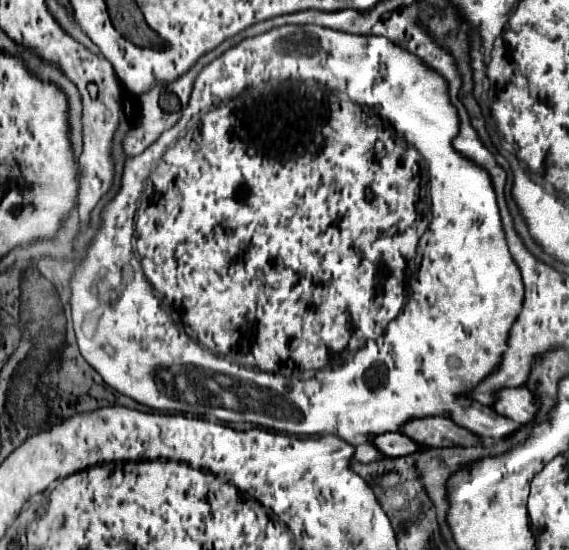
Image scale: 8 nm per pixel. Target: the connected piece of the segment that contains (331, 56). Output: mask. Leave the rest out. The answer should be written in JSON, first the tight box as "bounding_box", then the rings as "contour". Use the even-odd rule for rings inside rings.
{"bounding_box":[70,25,524,447],"contour":[[[282,25],[282,27],[276,27],[276,29],[270,29],[270,31],[266,31],[266,33],[262,33],[262,35],[258,35],[258,37],[250,37],[250,39],[244,39],[244,41],[240,41],[238,45],[234,45],[234,47],[230,47],[226,53],[222,53],[220,57],[216,57],[212,63],[208,63],[202,71],[200,71],[200,75],[196,77],[196,81],[194,81],[194,89],[192,89],[192,95],[190,95],[190,101],[188,101],[188,107],[182,111],[182,117],[178,119],[178,123],[174,125],[174,127],[170,127],[168,131],[164,131],[146,151],[142,151],[140,155],[136,155],[136,157],[128,157],[126,159],[126,163],[124,163],[124,173],[122,173],[122,183],[120,183],[120,189],[118,189],[118,193],[116,193],[116,197],[112,199],[112,201],[108,201],[106,203],[106,207],[102,209],[102,213],[100,213],[100,229],[98,229],[98,233],[94,235],[94,239],[90,241],[90,245],[88,245],[88,249],[86,249],[86,253],[84,253],[84,257],[82,257],[82,261],[80,261],[80,265],[76,265],[74,267],[74,271],[72,271],[72,277],[70,277],[70,291],[72,291],[72,297],[70,297],[70,307],[72,307],[72,319],[74,319],[74,331],[76,331],[76,339],[78,339],[78,345],[80,345],[80,353],[82,353],[82,357],[88,361],[88,365],[90,367],[94,367],[98,373],[100,373],[100,377],[104,379],[104,383],[108,383],[110,387],[114,387],[116,391],[120,391],[120,393],[124,393],[124,395],[128,395],[128,397],[132,397],[134,401],[138,401],[138,403],[142,403],[142,405],[146,405],[146,407],[150,407],[150,409],[156,409],[156,411],[166,411],[166,413],[182,413],[182,415],[186,415],[186,417],[206,417],[206,419],[218,419],[218,421],[224,421],[224,423],[250,423],[250,425],[256,425],[256,427],[264,427],[264,429],[272,429],[272,431],[280,431],[280,433],[290,433],[290,435],[336,435],[336,437],[340,437],[340,439],[344,439],[348,445],[352,445],[352,447],[358,447],[358,445],[374,445],[374,437],[378,437],[378,435],[382,435],[382,433],[396,433],[396,431],[400,431],[408,421],[414,421],[414,419],[424,419],[424,417],[446,417],[448,419],[448,415],[452,415],[452,403],[450,403],[450,399],[452,399],[452,395],[454,397],[468,397],[468,393],[474,389],[474,387],[478,387],[478,383],[482,383],[488,375],[492,375],[494,371],[496,371],[496,367],[500,367],[500,363],[502,363],[502,357],[504,357],[504,353],[506,353],[506,349],[508,349],[508,339],[510,339],[510,331],[512,331],[512,327],[514,327],[514,323],[516,323],[516,319],[518,319],[518,315],[520,315],[520,311],[522,311],[522,303],[524,303],[524,283],[522,283],[522,277],[520,277],[520,269],[518,269],[518,265],[514,263],[514,259],[512,259],[512,255],[510,255],[510,251],[508,251],[508,243],[506,243],[506,235],[504,235],[504,229],[502,229],[502,219],[500,219],[500,209],[498,209],[498,203],[496,203],[496,191],[494,191],[494,183],[492,183],[492,177],[490,177],[490,173],[488,171],[484,171],[484,167],[480,167],[480,165],[476,165],[474,161],[470,161],[466,155],[460,155],[460,151],[456,151],[454,149],[454,145],[452,145],[452,141],[456,139],[456,135],[460,133],[460,117],[458,117],[458,111],[456,111],[456,107],[452,105],[452,101],[450,101],[450,95],[448,95],[448,81],[442,77],[442,75],[438,75],[438,71],[436,69],[432,69],[432,67],[428,67],[420,57],[416,57],[416,55],[412,55],[412,53],[408,53],[408,51],[404,51],[400,45],[396,45],[396,43],[390,43],[388,39],[380,39],[380,37],[376,37],[376,35],[352,35],[352,33],[344,33],[344,31],[336,31],[336,29],[328,29],[328,27],[318,27],[318,25]],[[384,119],[386,121],[390,121],[390,125],[400,133],[400,135],[404,135],[404,139],[412,145],[408,145],[408,143],[404,143],[404,139],[400,139],[398,135],[396,135],[396,131],[388,125],[388,123],[384,123]],[[302,145],[314,145],[314,149],[302,149]],[[428,171],[430,171],[430,195],[432,195],[432,213],[434,213],[434,219],[432,219],[432,223],[430,223],[430,231],[426,231],[426,219],[424,219],[424,215],[426,215],[426,209],[430,207],[428,205]],[[136,235],[136,243],[134,243],[134,249],[138,251],[138,255],[140,255],[140,261],[138,261],[138,255],[134,253],[134,249],[132,249],[132,237]],[[418,243],[420,243],[420,255],[422,255],[422,265],[420,265],[420,273],[418,273],[418,283],[414,285],[414,291],[412,291],[412,299],[406,303],[406,269],[408,269],[408,261],[410,259],[414,259],[414,255],[416,255],[416,249],[418,249]],[[334,355],[338,357],[338,363],[342,363],[340,367],[336,367],[336,369],[328,369],[328,367],[334,367],[332,365],[332,359],[334,359]]]}

